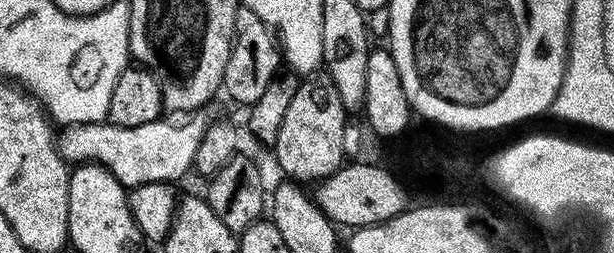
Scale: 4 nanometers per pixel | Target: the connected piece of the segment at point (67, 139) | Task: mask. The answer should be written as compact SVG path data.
M195 112L186 120L150 122L137 128L121 128L109 121L71 124L58 139L57 145L71 164L98 164L117 176L122 186L140 186L146 182L174 183L194 167L197 150L209 129L206 113Z

